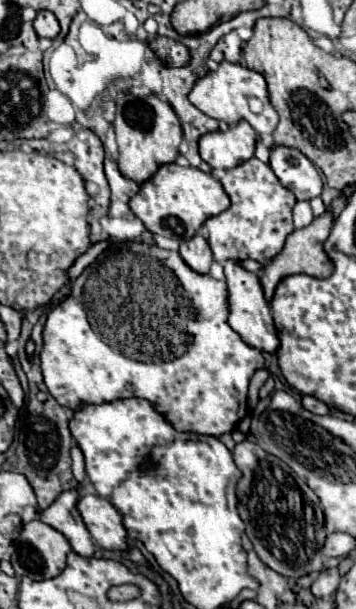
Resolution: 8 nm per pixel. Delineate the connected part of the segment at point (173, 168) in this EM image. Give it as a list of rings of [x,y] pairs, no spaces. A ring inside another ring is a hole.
[[[162,164],[156,174],[140,186],[138,194],[130,198],[130,210],[150,232],[178,242],[192,238],[204,220],[224,212],[228,206],[230,200],[218,180],[198,168],[182,168],[178,164]]]

